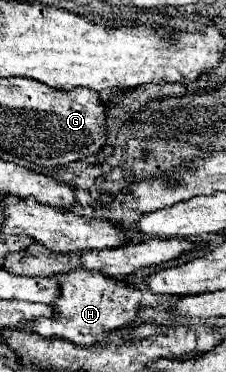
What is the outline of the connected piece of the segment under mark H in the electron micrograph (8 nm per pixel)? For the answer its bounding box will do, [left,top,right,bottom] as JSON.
[28,271,142,345]

